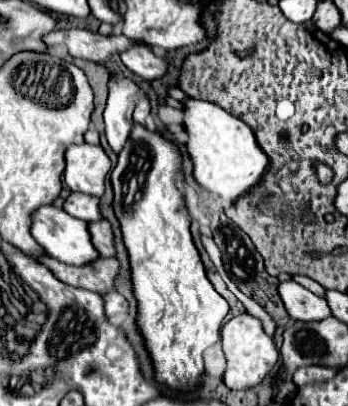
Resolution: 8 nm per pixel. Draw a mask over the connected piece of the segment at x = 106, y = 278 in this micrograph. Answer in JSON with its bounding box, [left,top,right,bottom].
[39,255,119,293]

